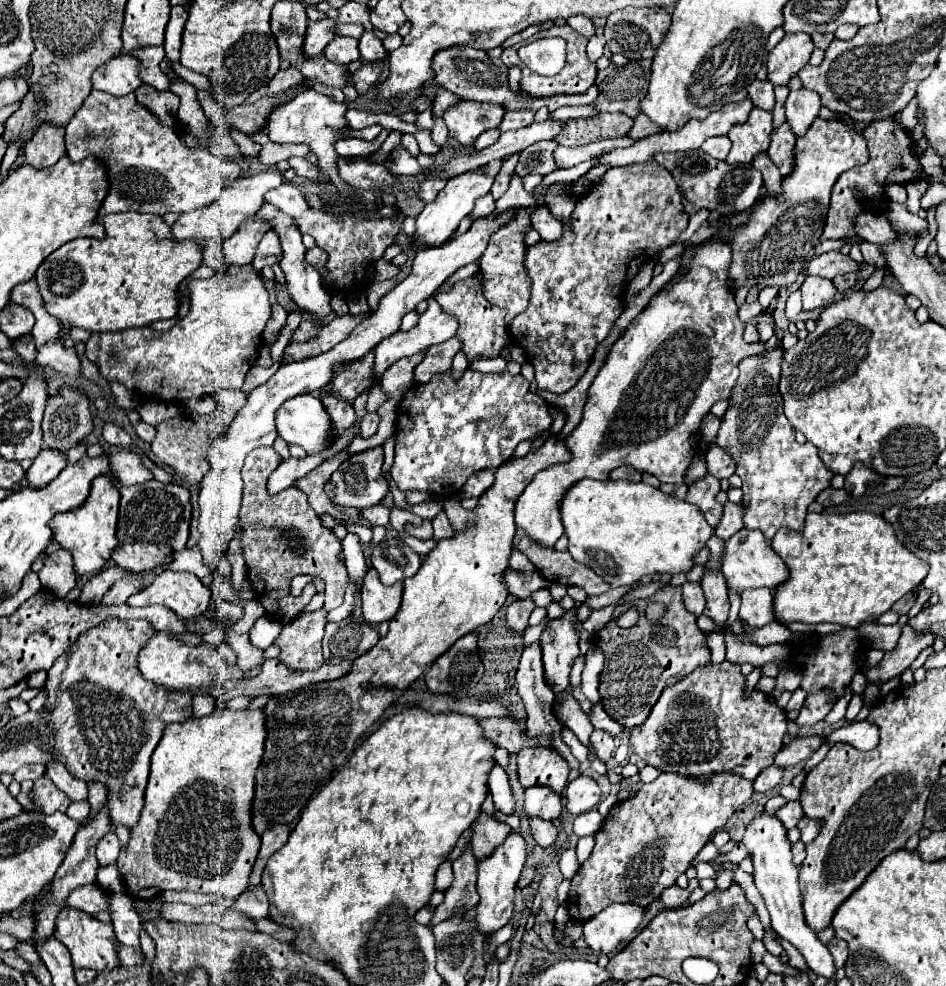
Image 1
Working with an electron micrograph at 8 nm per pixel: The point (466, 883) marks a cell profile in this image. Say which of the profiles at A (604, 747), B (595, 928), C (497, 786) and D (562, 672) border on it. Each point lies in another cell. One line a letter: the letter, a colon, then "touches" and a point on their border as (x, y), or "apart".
A: apart
B: apart
C: apart
D: apart

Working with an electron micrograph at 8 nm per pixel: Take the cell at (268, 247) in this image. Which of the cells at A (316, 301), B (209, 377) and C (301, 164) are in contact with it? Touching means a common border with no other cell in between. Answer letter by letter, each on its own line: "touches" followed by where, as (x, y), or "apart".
A: touches (280, 243)
B: touches (255, 268)
C: apart

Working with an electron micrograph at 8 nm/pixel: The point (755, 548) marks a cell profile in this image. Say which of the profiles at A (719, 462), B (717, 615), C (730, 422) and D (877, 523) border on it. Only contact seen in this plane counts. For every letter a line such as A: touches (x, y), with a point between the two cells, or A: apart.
A: apart
B: touches (724, 578)
C: touches (758, 531)
D: touches (783, 562)

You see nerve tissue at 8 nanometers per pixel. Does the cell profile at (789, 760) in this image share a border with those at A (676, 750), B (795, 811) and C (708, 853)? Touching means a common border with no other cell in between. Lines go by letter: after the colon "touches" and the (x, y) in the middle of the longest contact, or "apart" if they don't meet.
A: touches (775, 753)
B: apart
C: apart

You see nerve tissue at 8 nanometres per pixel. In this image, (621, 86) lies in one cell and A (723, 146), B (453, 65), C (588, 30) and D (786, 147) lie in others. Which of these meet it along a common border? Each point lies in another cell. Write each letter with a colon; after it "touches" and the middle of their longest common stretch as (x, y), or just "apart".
A: apart
B: touches (597, 95)
C: apart
D: apart

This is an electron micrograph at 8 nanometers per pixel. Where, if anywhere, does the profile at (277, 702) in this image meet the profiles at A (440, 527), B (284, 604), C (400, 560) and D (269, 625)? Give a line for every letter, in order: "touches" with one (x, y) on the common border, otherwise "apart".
A: touches (451, 524)
B: apart
C: touches (416, 572)
D: apart

